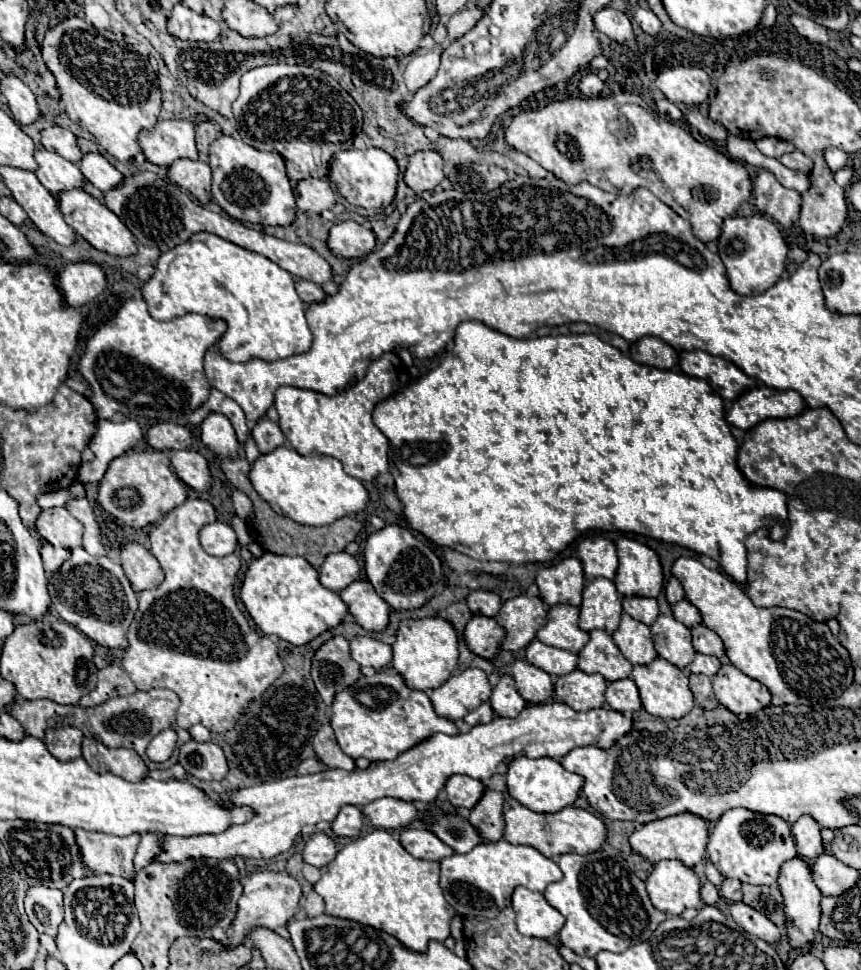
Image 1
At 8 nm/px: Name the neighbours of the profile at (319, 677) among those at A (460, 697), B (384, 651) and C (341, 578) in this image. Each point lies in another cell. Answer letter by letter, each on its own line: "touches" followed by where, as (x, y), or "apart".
A: apart
B: touches (351, 655)
C: apart

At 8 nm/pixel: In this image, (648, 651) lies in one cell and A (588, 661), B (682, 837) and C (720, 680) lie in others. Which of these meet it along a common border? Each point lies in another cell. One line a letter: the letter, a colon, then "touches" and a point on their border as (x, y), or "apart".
A: touches (621, 651)
B: apart
C: apart

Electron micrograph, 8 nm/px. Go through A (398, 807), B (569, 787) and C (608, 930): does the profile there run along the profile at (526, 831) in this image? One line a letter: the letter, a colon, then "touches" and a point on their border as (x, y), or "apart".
A: apart
B: touches (545, 813)
C: touches (578, 853)

